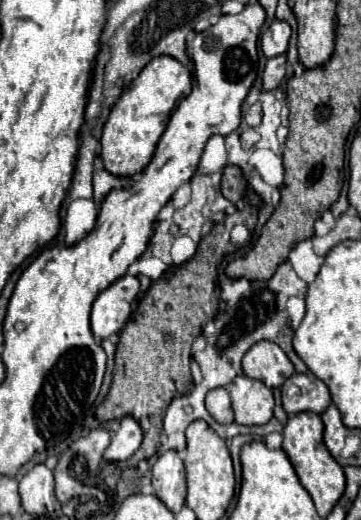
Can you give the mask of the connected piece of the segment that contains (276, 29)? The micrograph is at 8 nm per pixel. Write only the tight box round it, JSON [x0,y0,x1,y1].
[261,20,291,58]

